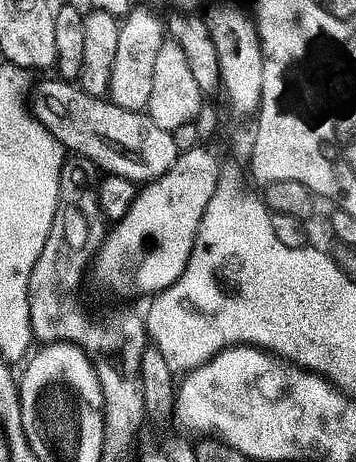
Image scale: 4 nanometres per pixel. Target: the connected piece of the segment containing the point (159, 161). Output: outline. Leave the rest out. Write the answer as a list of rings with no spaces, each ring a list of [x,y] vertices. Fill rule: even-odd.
[[[61,80],[53,81],[42,83],[37,88],[36,95],[34,90],[30,98],[30,109],[32,115],[59,140],[65,151],[72,153],[73,150],[74,153],[81,154],[76,156],[93,164],[98,170],[104,170],[105,175],[113,174],[137,184],[157,182],[159,178],[166,176],[166,172],[170,172],[170,168],[174,168],[174,164],[180,159],[181,153],[175,143],[173,131],[158,128],[158,124],[154,124],[147,112],[123,110],[110,100],[90,96],[80,89],[79,85]]]

